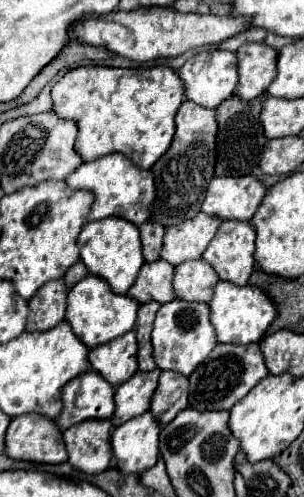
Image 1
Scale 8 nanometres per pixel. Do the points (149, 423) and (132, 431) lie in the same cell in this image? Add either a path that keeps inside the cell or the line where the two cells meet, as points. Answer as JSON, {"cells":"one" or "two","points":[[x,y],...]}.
{"cells":"one","points":[[133,429]]}

